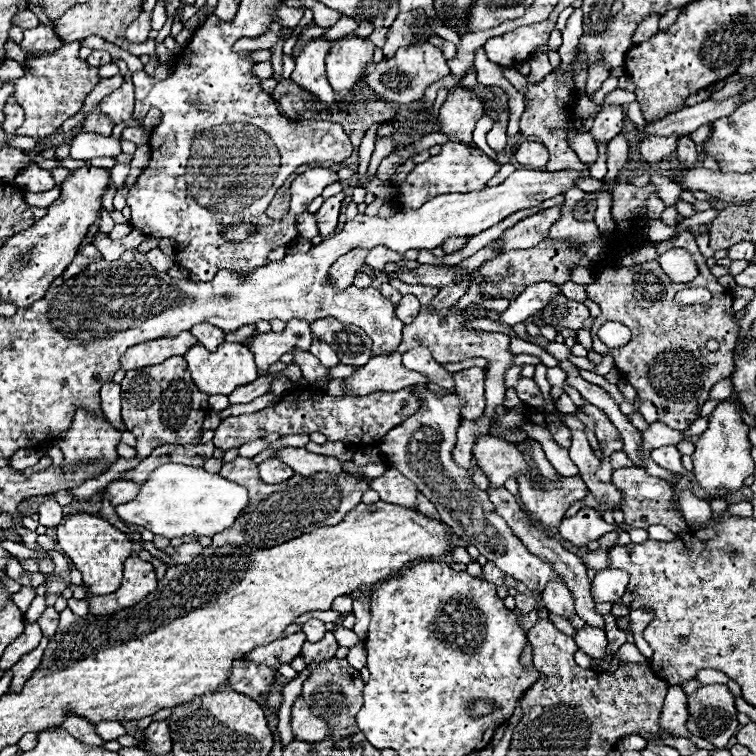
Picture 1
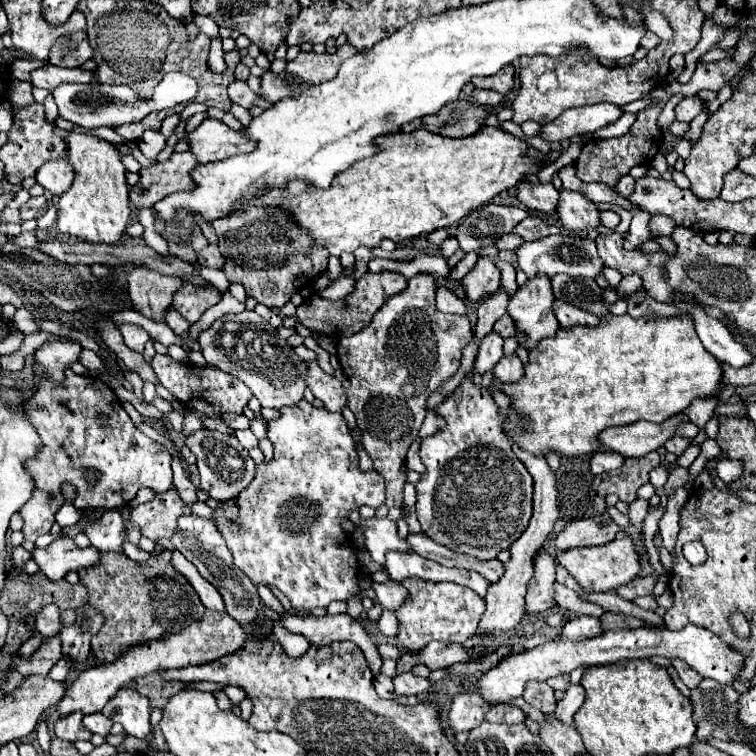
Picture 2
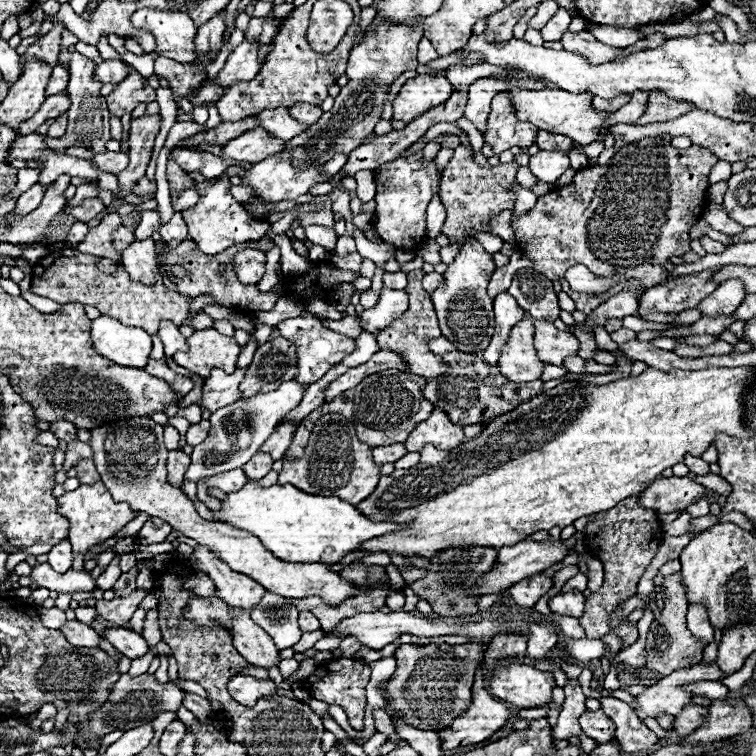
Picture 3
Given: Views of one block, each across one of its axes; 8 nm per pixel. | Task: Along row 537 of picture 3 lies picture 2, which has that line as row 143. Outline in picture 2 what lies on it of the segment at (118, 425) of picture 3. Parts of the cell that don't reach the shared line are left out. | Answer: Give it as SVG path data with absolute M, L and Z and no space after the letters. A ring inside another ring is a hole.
M206 118L198 128L186 132L186 140L198 164L208 164L236 154L246 154L252 152L256 146L242 132L234 132L224 122L214 118Z

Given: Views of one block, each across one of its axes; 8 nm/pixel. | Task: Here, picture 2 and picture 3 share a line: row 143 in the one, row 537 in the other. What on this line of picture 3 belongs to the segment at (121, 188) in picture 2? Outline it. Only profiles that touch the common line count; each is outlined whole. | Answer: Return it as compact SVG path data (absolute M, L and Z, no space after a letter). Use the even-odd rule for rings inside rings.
M100 480L96 484L80 484L76 490L60 496L58 498L58 512L70 520L68 540L74 548L72 568L76 568L76 570L82 568L82 558L84 558L86 550L112 538L120 528L124 528L134 518L134 510L126 502L114 502L112 496L108 494L106 486Z

